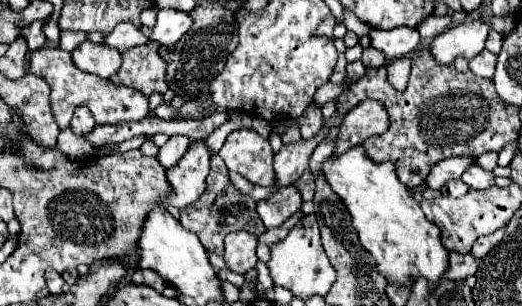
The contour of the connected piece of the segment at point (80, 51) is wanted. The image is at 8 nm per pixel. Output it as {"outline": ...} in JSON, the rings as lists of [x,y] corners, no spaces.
{"outline":[[[84,41],[80,47],[72,51],[74,65],[86,73],[94,73],[98,77],[112,77],[118,73],[122,65],[122,55],[118,49],[108,47],[106,43]]]}

